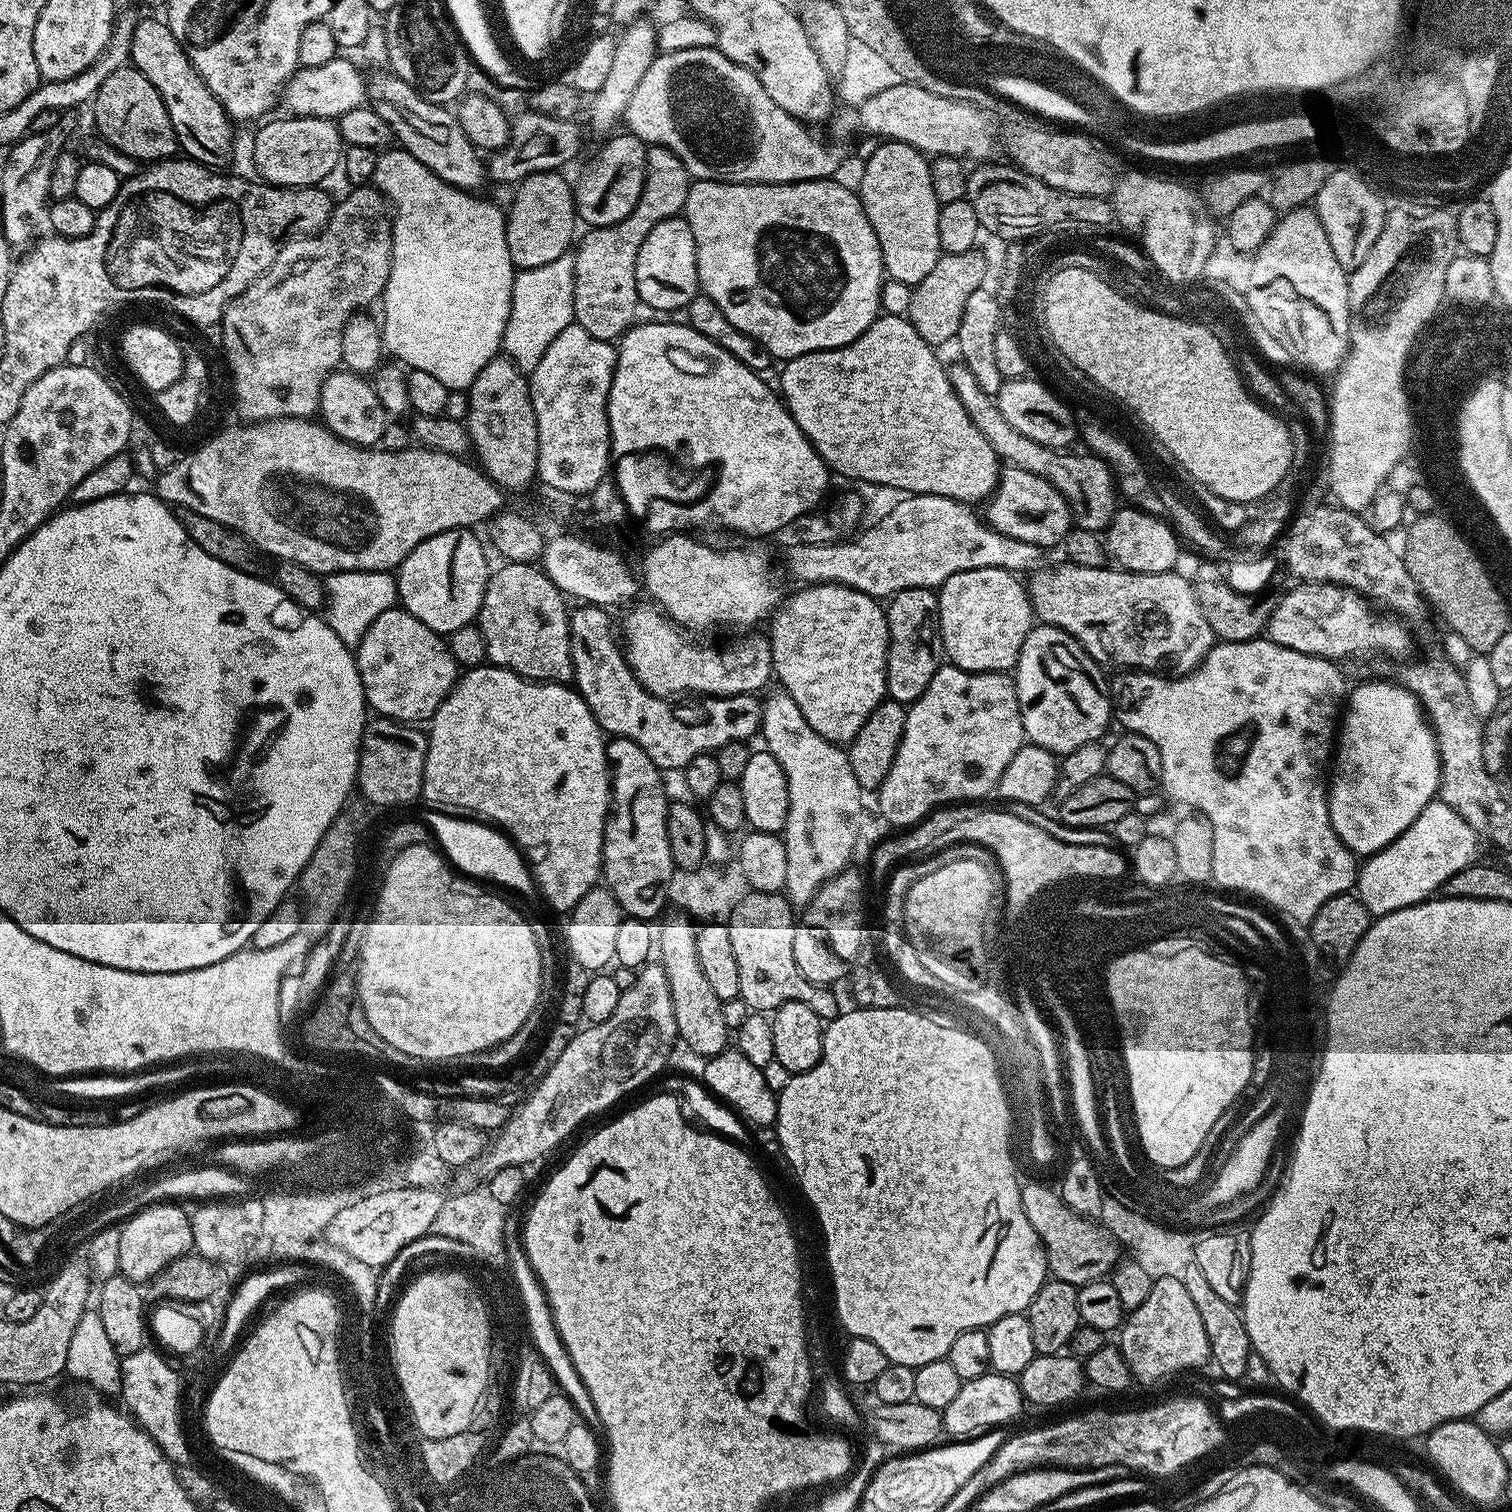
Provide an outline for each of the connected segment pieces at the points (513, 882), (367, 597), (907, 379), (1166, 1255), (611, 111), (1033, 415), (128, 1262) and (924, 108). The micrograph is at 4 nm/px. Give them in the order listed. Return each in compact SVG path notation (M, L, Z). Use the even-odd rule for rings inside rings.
M428 810L422 816L433 837L437 838L437 845L445 857L461 872L472 878L488 878L502 886L510 888L524 898L535 895L535 879L531 869L515 843L503 832L487 823L470 818L454 818L452 814L440 810ZM473 820L474 822L470 821Z
M348 571L329 573L324 580L328 625L346 647L356 649L361 644L366 630L378 615L395 607L398 600L395 577L389 572Z
M881 315L869 328L867 328L862 335L858 337L854 342L850 342L846 346L841 348L827 348L821 352L811 352L810 354L802 354L801 356L795 356L793 360L787 361L783 365L784 368L780 372L780 388L778 384L778 392L784 401L784 406L787 408L789 414L794 418L794 422L798 422L798 430L802 430L802 434L805 438L811 442L812 449L824 459L824 464L833 473L836 472L840 476L845 476L848 480L865 480L868 484L881 484L884 488L901 488L901 493L915 494L917 496L941 496L942 498L950 498L951 500L959 500L962 504L969 506L976 506L976 503L987 501L988 497L992 495L993 490L996 488L997 482L1000 480L1000 474L1002 471L1002 461L999 456L996 455L994 446L990 446L990 442L986 442L986 438L982 438L982 430L978 430L978 426L974 426L974 422L970 422L970 414L966 414L966 406L962 406L962 402L958 398L958 394L954 390L954 386L950 386L950 378L948 377L948 368L946 364L936 357L937 349L933 345L928 344L922 338L922 334L918 334L918 330L914 330L914 326L907 318L903 316L886 316Z
M1105 1195L1102 1202L1102 1214L1099 1219L1103 1227L1107 1228L1125 1249L1141 1264L1151 1276L1178 1276L1183 1277L1186 1266L1190 1266L1196 1258L1196 1240L1188 1232L1175 1232L1175 1227L1165 1226L1147 1220L1119 1204L1114 1197Z
M641 18L627 25L621 31L624 33L619 33L610 74L591 97L590 107L587 109L588 124L592 127L593 134L600 136L599 138L611 137L617 131L616 123L619 125L623 121L626 106L630 106L630 98L634 98L634 90L638 90L638 82L642 82L646 70L650 70L658 55L657 31L656 24L652 25L648 18Z
M1040 378L1032 379L1004 380L1001 383L1000 389L994 394L994 399L1002 418L1006 418L1006 422L1010 422L1010 426L1014 426L1014 430L1018 430L1018 434L1022 434L1042 446L1057 450L1071 449L1071 444L1077 443L1078 440L1078 421L1073 416L1073 409L1064 400L1060 399L1044 380Z
M161 1202L141 1208L119 1227L121 1238L118 1249L119 1275L138 1285L151 1282L170 1262L193 1251L194 1236L191 1234L191 1218L176 1202Z
M902 83L888 90L874 95L866 103L858 108L860 114L860 128L869 132L872 136L880 136L885 141L897 140L903 144L909 144L927 154L929 157L959 156L965 161L988 162L993 159L996 152L996 120L984 108L979 108L979 103L968 98L956 96L943 97L942 94L930 93L921 86L910 83Z

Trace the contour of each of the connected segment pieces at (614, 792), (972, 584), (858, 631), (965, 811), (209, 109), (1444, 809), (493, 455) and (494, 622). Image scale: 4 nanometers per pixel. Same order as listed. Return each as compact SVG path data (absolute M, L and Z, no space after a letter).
M621 736L609 739L606 747L608 749L608 767L610 769L610 811L608 814L608 822L604 826L604 854L602 857L602 880L608 891L614 894L614 898L620 904L620 911L625 917L634 920L646 920L649 922L655 921L655 916L663 910L664 904L669 903L668 887L672 881L672 873L674 865L672 863L672 855L670 854L670 842L666 834L666 818L668 817L668 805L670 796L664 793L664 784L660 781L662 776L661 769L654 766L654 762L650 762L650 758L646 758L646 750L642 750L642 746L638 746L634 742L630 742Z
M1005 569L962 570L951 574L938 588L936 601L940 615L940 637L944 643L947 663L967 672L1007 672L1015 669L1022 646L1034 627L1032 598L1027 587L1020 585L1021 577Z
M816 583L808 584L799 590L801 592L794 593L789 600L787 597L771 617L770 625L772 624L772 634L770 633L770 641L772 646L772 670L779 687L785 688L790 694L790 698L794 698L794 702L798 702L798 710L802 710L806 722L810 722L810 726L814 726L814 730L818 730L818 734L822 734L822 738L826 738L831 744L848 746L852 743L852 740L858 732L862 730L863 724L874 713L875 708L886 699L886 693L888 691L888 687L886 686L888 618L879 599L868 596L866 593L860 593L856 589L847 588L845 585Z
M957 802L932 809L932 813L919 824L892 834L896 836L886 837L873 850L873 870L884 878L905 864L925 860L955 844L977 844L992 852L998 862L1004 863L1011 885L1012 906L1024 904L1032 892L1037 892L1037 889L1049 881L1057 880L1057 877L1071 876L1075 871L1092 873L1095 878L1100 878L1102 873L1114 877L1125 875L1125 853L1115 847L1107 848L1104 844L1071 844L1068 840L1059 840L1054 833L1047 832L1042 825L1024 816L984 806L980 802Z
M152 16L145 20L144 17L137 19L130 42L130 64L150 81L154 90L158 90L166 106L166 114L170 114L179 151L209 170L223 169L223 164L232 156L234 121L226 114L218 98L210 94L210 86L202 82L198 70L194 70L178 38L174 38L163 19L155 20Z
M1439 802L1427 804L1422 814L1418 814L1418 818L1414 818L1414 822L1410 822L1408 829L1394 838L1390 846L1367 857L1359 865L1355 895L1373 918L1423 904L1443 889L1450 874L1458 874L1458 870L1466 870L1466 866L1477 863L1480 844L1481 837L1462 814Z
M497 358L491 360L478 378L474 378L472 387L467 389L469 402L466 427L471 440L471 451L476 452L475 459L479 467L493 480L499 488L524 488L531 480L537 479L536 467L538 466L538 422L536 411L532 405L532 390L527 375L520 372L511 360Z
M511 562L501 563L501 568L491 573L488 577L488 585L484 591L484 601L480 607L478 617L478 627L480 632L486 638L486 650L488 651L488 660L497 668L509 668L514 674L523 676L525 680L543 680L546 684L567 684L573 683L572 675L572 655L570 654L570 630L568 629L568 618L570 615L569 609L564 609L566 597L563 592L560 592L554 582L548 575L537 567L536 564L513 564Z

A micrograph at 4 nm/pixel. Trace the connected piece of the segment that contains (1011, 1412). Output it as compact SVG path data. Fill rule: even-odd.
M987 1372L982 1378L965 1380L962 1390L950 1401L942 1413L942 1432L945 1437L956 1442L972 1440L987 1432L999 1429L1000 1424L1008 1424L1020 1416L1020 1411L1026 1408L1026 1401L1020 1381L1014 1376L1003 1376L1001 1372Z

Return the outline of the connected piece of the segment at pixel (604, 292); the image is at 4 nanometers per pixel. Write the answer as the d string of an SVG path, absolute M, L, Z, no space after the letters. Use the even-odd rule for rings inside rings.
M651 145L648 148L648 173L644 179L644 189L640 195L638 206L622 222L611 224L605 228L592 228L584 237L581 235L578 240L578 247L574 252L574 300L573 314L575 323L599 340L609 342L619 341L620 337L632 327L637 319L636 308L640 304L640 295L636 289L636 263L638 262L638 250L642 242L646 242L646 234L671 216L679 216L686 206L688 191L692 185L693 177L688 175L686 166L678 154L666 146Z

